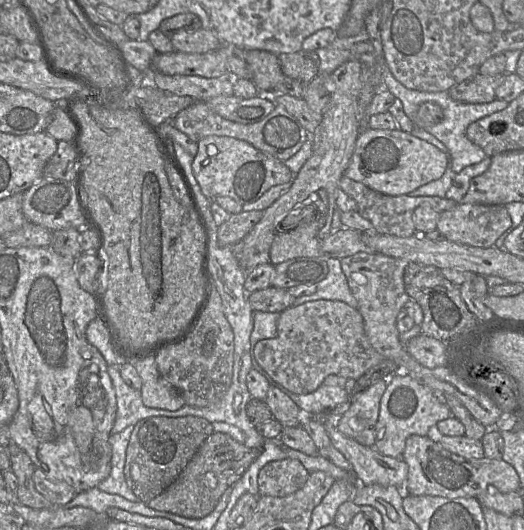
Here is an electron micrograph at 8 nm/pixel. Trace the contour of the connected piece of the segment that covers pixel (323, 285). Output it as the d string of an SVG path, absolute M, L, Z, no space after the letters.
M328 257L326 262L328 274L322 281L316 284L316 292L295 298L294 305L324 299L342 301L352 308L357 308L357 301L349 289L347 279L341 268L340 259Z

